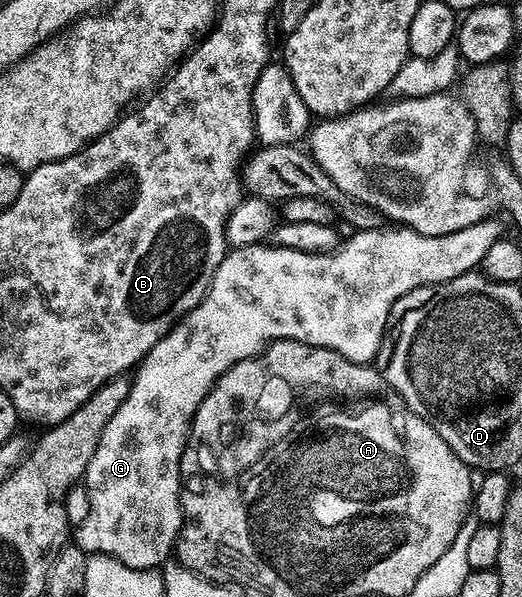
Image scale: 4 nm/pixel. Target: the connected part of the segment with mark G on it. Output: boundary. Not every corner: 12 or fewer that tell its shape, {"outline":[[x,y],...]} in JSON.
{"outline":[[492,216],[224,254],[85,475],[88,556],[172,557],[201,400],[276,340],[374,363],[391,309],[482,263]]}

